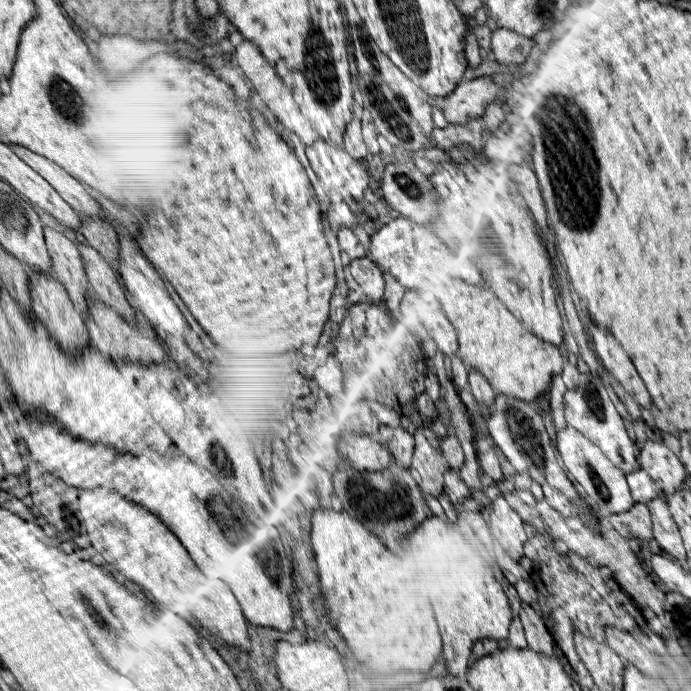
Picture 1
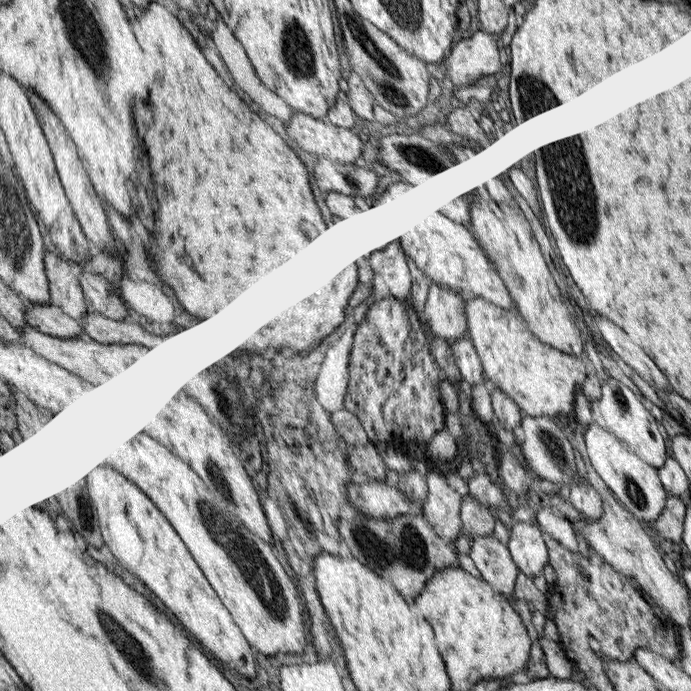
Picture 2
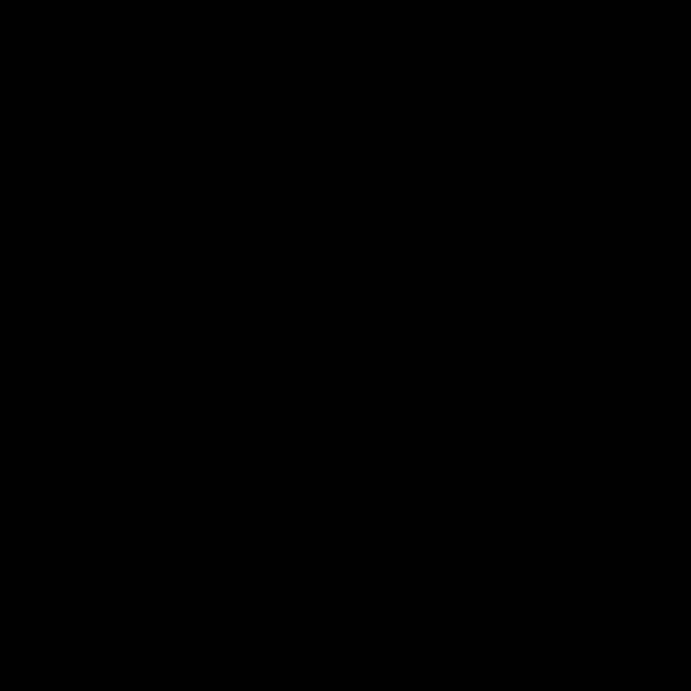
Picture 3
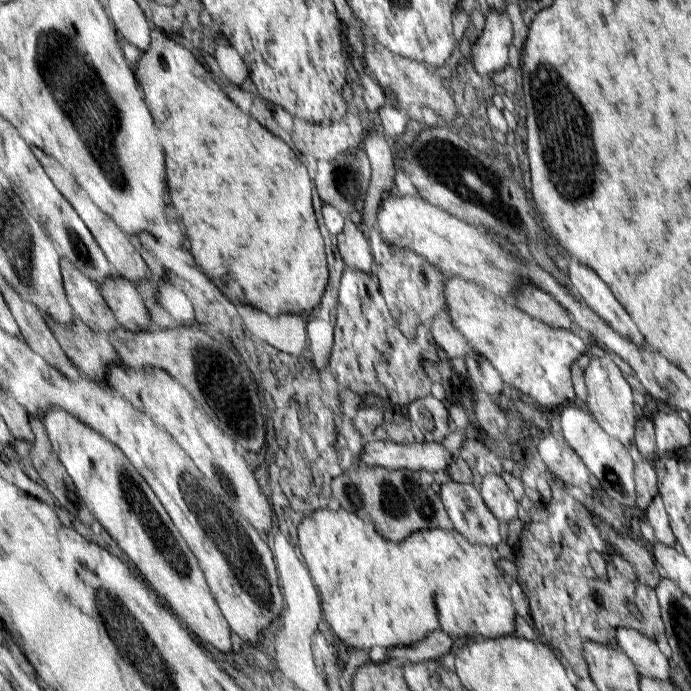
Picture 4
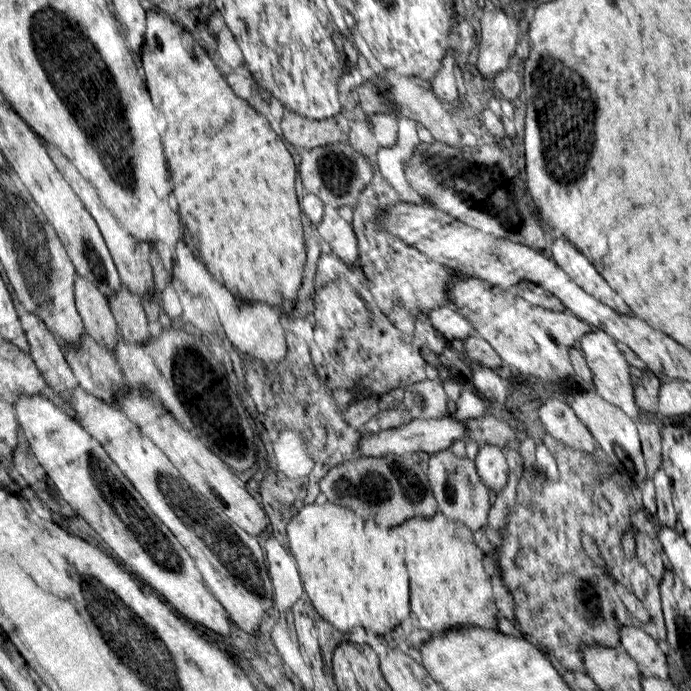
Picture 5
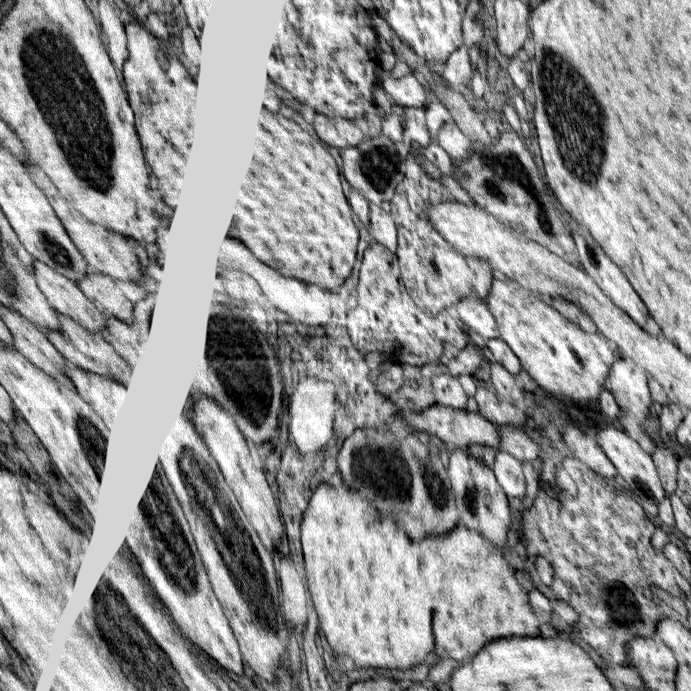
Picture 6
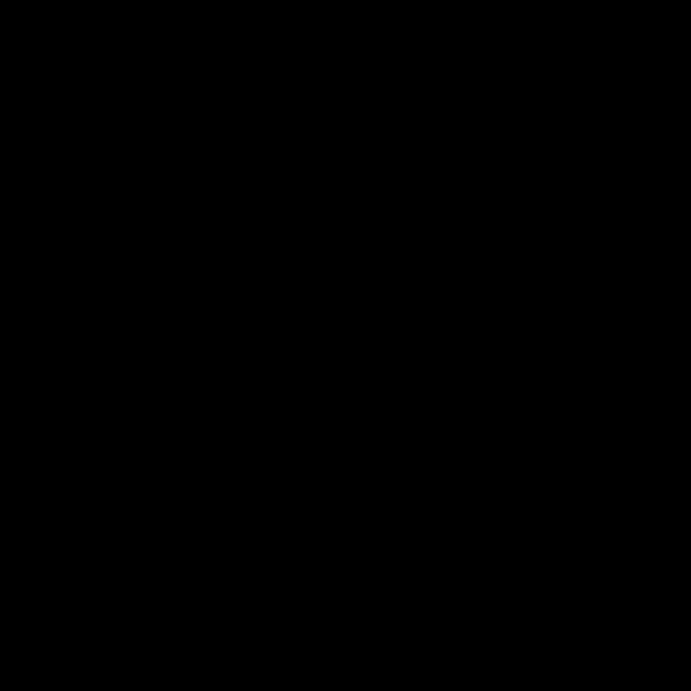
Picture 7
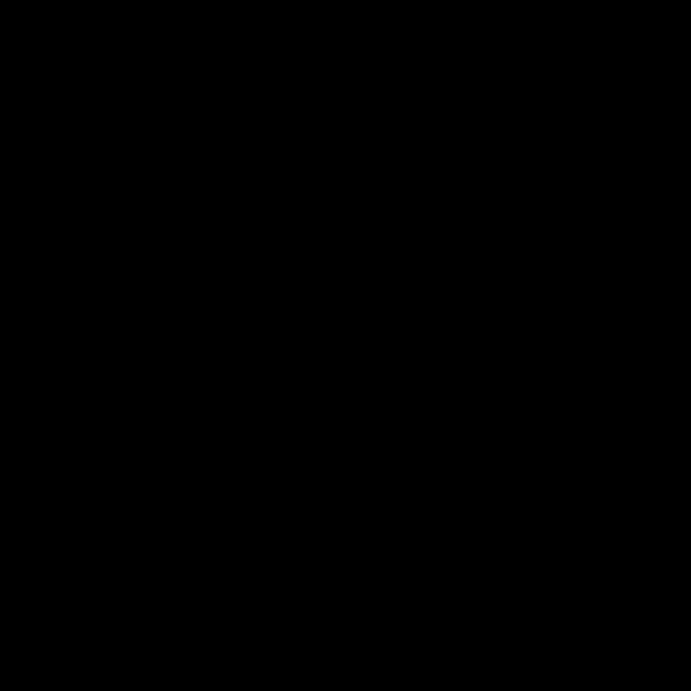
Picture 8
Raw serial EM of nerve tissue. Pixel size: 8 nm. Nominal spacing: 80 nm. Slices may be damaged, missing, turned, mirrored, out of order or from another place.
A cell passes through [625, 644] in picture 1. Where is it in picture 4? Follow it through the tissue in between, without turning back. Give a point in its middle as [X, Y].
[642, 651]

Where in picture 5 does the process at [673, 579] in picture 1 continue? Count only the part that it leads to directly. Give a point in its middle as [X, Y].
[680, 557]

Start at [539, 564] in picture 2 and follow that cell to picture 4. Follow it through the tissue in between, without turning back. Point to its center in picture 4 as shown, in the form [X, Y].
[499, 501]

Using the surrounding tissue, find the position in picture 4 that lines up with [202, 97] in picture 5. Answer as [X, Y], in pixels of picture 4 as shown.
[204, 107]

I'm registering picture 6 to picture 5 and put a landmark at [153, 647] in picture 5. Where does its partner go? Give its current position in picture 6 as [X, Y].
[163, 673]

